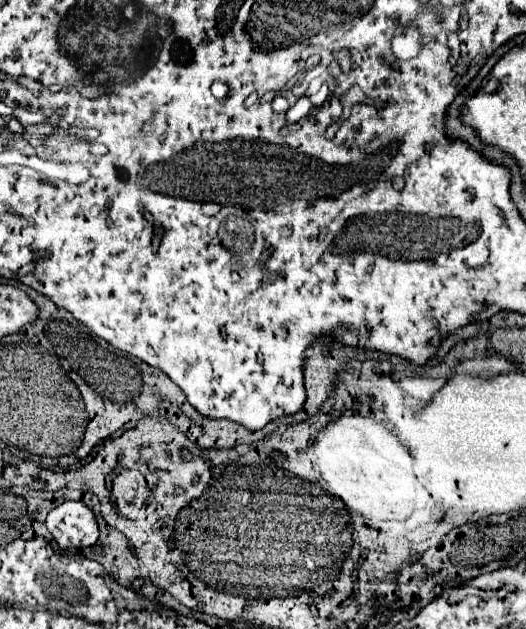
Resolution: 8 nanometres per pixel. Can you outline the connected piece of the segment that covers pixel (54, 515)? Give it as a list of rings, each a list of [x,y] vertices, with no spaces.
[[[64,502],[48,512],[46,526],[62,550],[94,546],[98,522],[94,512],[82,502]]]

